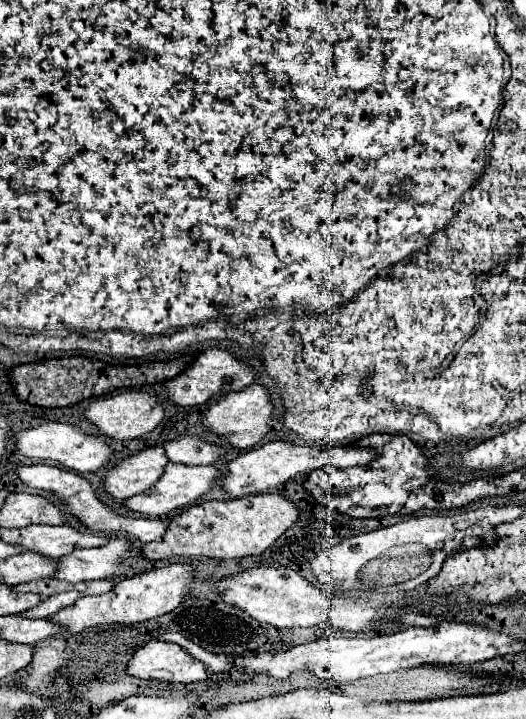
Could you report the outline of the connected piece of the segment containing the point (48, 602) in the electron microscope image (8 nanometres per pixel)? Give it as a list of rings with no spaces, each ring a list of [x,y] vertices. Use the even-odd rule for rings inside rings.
[[[77,592],[53,594],[53,596],[49,596],[49,598],[45,598],[39,606],[35,606],[35,608],[23,612],[23,616],[27,616],[27,618],[47,618],[47,616],[53,616],[53,614],[57,614],[61,608],[71,606],[79,596],[81,596],[81,594],[77,594]]]

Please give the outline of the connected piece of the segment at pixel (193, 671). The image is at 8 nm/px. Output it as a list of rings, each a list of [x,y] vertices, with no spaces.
[[[161,640],[147,642],[139,648],[127,664],[127,672],[137,678],[183,684],[207,678],[205,666],[201,666],[201,662],[197,662],[189,652],[181,650],[181,646],[173,642]]]

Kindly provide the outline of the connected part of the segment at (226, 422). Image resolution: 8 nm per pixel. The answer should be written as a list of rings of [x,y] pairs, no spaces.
[[[253,384],[241,392],[229,392],[227,396],[219,398],[207,412],[205,412],[205,426],[219,436],[225,436],[231,446],[237,448],[251,448],[263,442],[265,434],[271,430],[271,420],[275,416],[275,404],[271,394],[265,386]]]

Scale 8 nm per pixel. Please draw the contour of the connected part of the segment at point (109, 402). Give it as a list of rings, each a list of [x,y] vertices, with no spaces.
[[[125,390],[119,394],[107,396],[107,398],[99,398],[99,400],[91,402],[89,408],[85,410],[85,418],[89,422],[93,422],[103,434],[109,434],[119,440],[145,436],[163,420],[163,416],[165,416],[163,402],[155,394],[139,392],[139,390]]]

